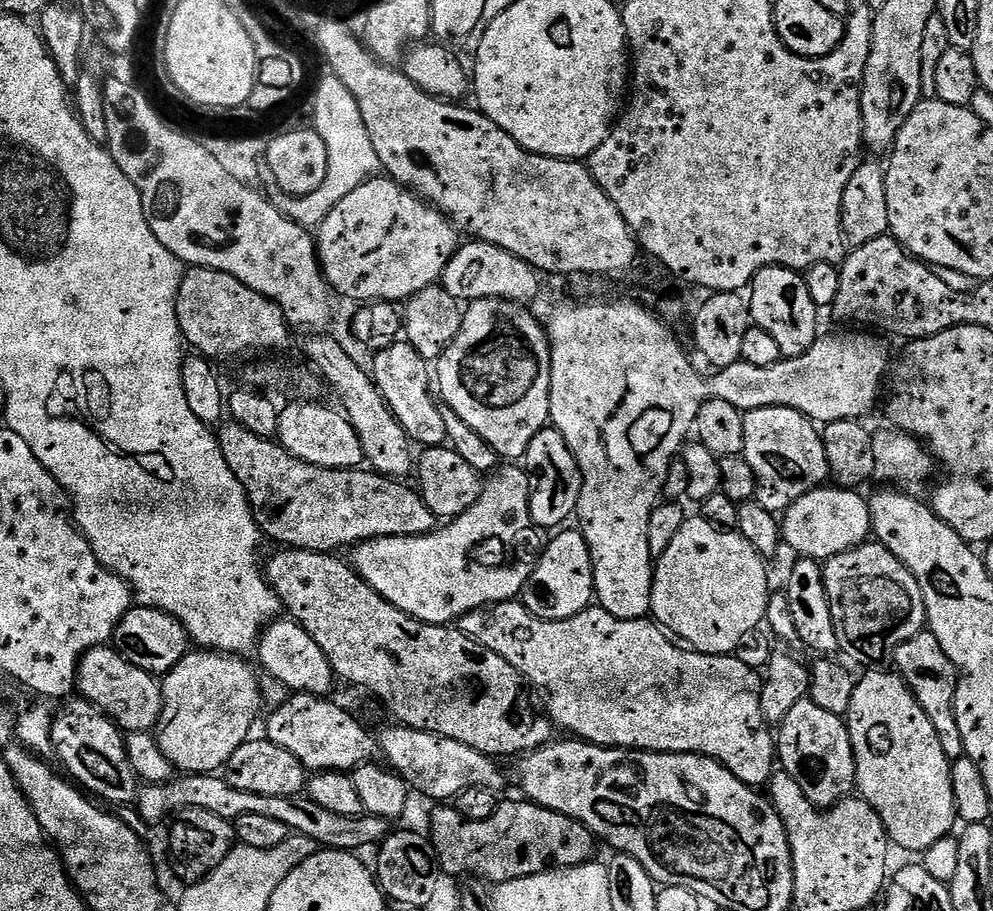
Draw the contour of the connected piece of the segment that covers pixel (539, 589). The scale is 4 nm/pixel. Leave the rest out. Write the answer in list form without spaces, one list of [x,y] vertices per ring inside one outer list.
[[[560,530],[553,535],[557,536],[545,546],[544,552],[542,548],[530,578],[524,584],[522,603],[539,620],[569,620],[587,610],[594,600],[596,587],[590,546],[580,531],[564,531],[568,530]]]

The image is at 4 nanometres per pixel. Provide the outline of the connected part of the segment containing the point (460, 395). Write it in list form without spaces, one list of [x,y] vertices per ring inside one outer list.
[[[491,296],[490,298],[482,298],[481,300],[473,300],[464,308],[464,321],[458,330],[458,334],[454,338],[454,342],[444,353],[441,354],[438,367],[440,367],[440,376],[438,372],[438,392],[442,397],[443,403],[450,409],[451,415],[459,418],[462,422],[466,422],[466,426],[470,426],[470,430],[474,430],[480,437],[496,451],[497,457],[506,459],[508,462],[516,462],[524,457],[526,450],[530,446],[530,442],[534,442],[534,434],[538,434],[546,427],[550,420],[550,382],[552,381],[552,345],[548,342],[548,334],[543,323],[540,324],[527,312],[523,303],[515,300],[499,300]]]

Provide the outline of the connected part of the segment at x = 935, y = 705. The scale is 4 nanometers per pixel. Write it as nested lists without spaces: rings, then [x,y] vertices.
[[[930,631],[914,634],[902,646],[898,646],[894,657],[894,668],[898,675],[908,683],[908,689],[914,694],[918,706],[926,710],[926,718],[930,718],[934,731],[938,733],[938,742],[942,742],[942,750],[946,750],[949,761],[964,756],[964,739],[958,731],[956,717],[956,682],[958,673],[954,662],[942,650],[942,642]]]

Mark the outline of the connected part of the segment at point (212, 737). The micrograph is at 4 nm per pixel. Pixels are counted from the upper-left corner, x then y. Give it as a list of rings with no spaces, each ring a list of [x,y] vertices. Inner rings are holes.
[[[189,650],[163,677],[164,709],[154,735],[162,754],[170,758],[177,770],[184,774],[216,774],[227,765],[228,759],[253,735],[256,715],[264,704],[264,692],[256,672],[240,654],[225,654],[211,650]]]

